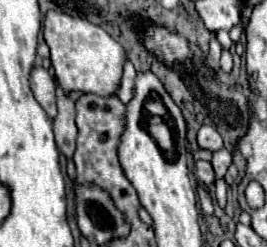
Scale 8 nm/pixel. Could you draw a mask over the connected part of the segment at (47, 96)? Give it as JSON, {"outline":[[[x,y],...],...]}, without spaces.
{"outline":[[[34,67],[30,71],[30,87],[36,97],[36,101],[42,105],[42,109],[48,113],[50,119],[56,115],[56,97],[54,97],[54,83],[50,73],[44,67]]]}

